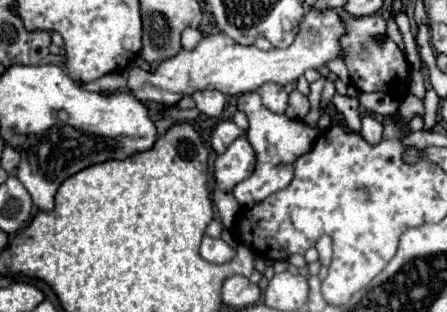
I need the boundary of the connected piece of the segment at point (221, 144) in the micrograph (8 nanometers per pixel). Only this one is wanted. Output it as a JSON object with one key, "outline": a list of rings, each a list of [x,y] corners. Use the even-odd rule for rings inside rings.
{"outline":[[[224,120],[216,126],[216,130],[212,134],[212,148],[218,154],[222,154],[228,148],[228,144],[232,144],[232,140],[236,140],[240,134],[242,134],[242,130],[232,120]]]}

